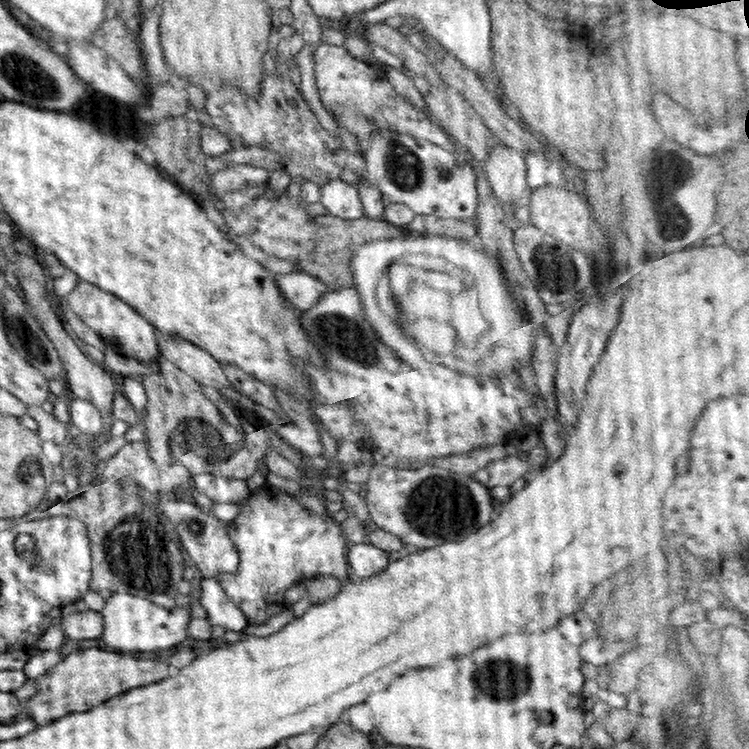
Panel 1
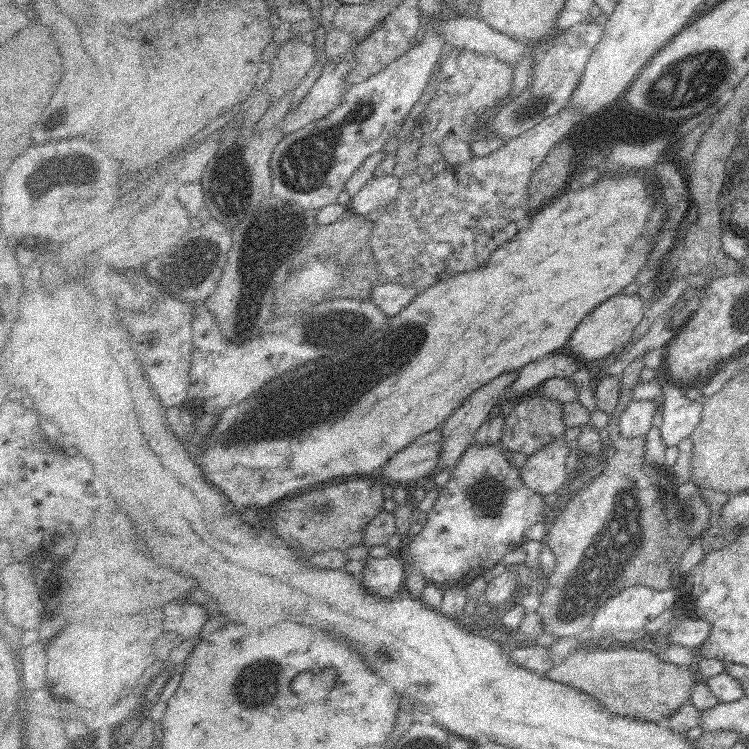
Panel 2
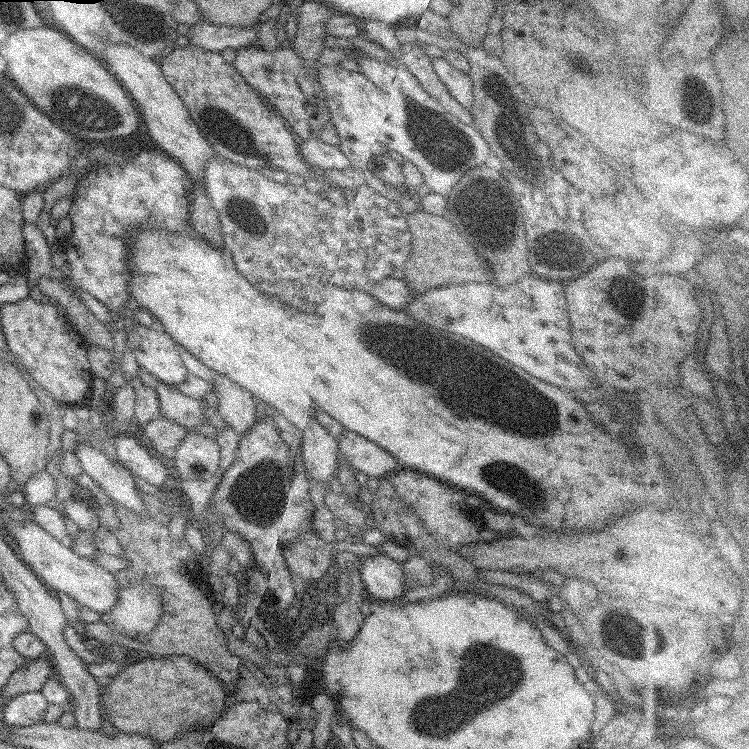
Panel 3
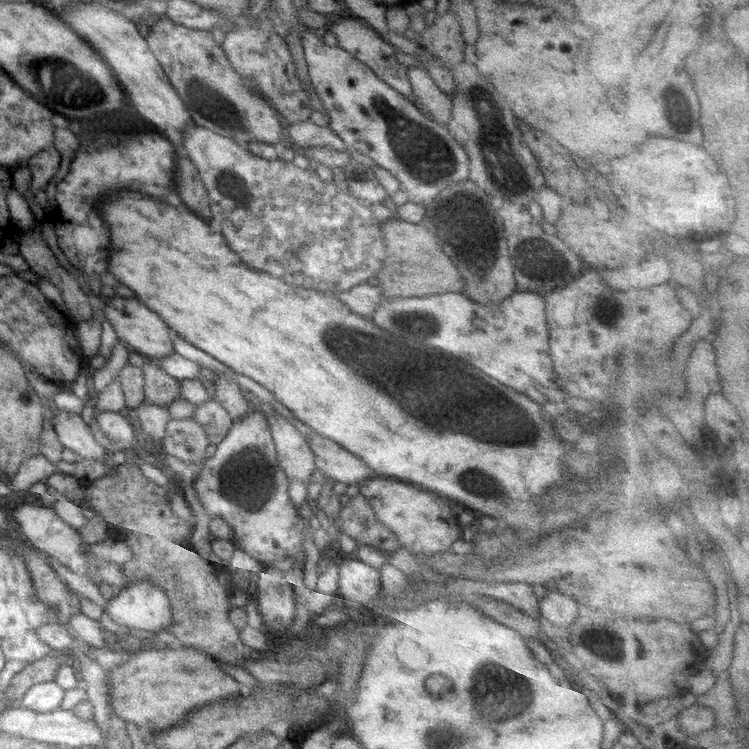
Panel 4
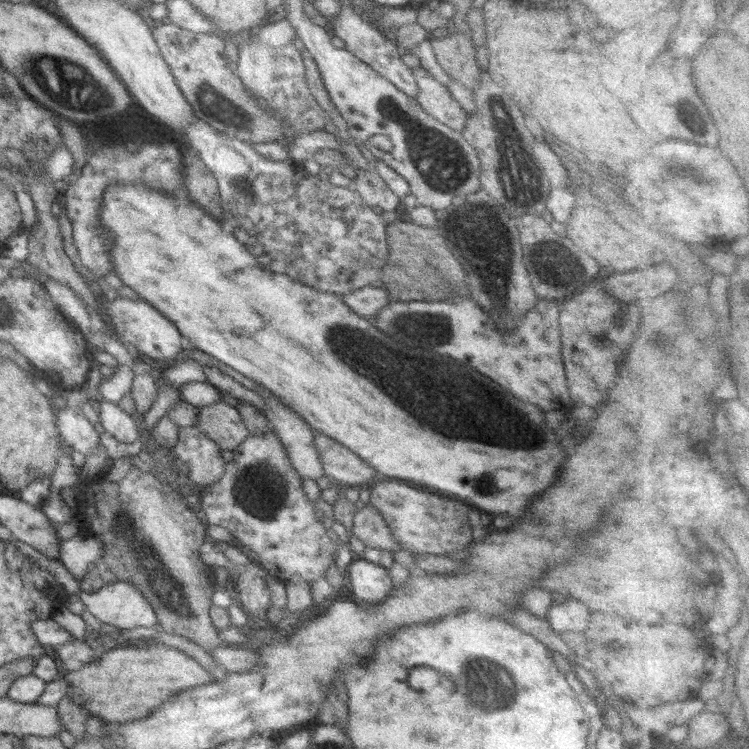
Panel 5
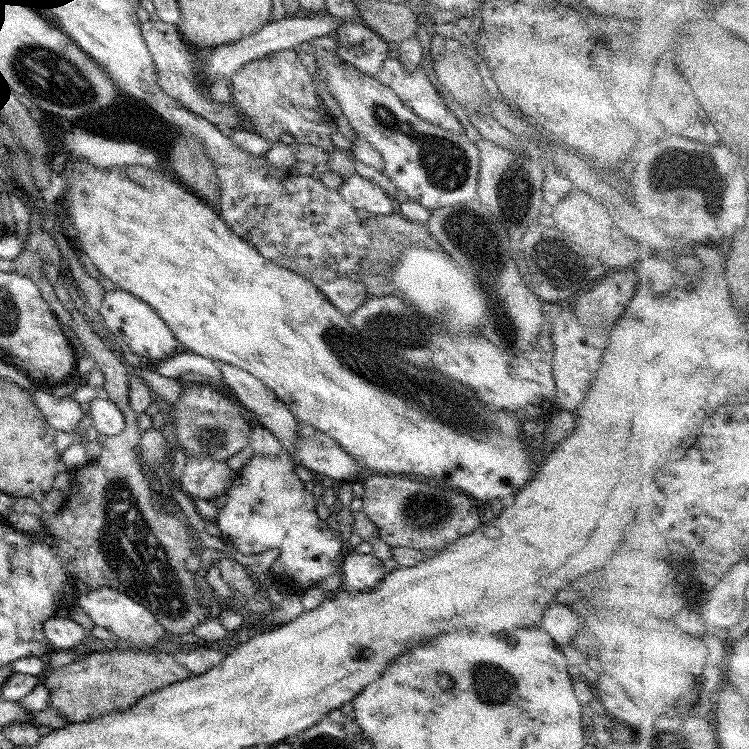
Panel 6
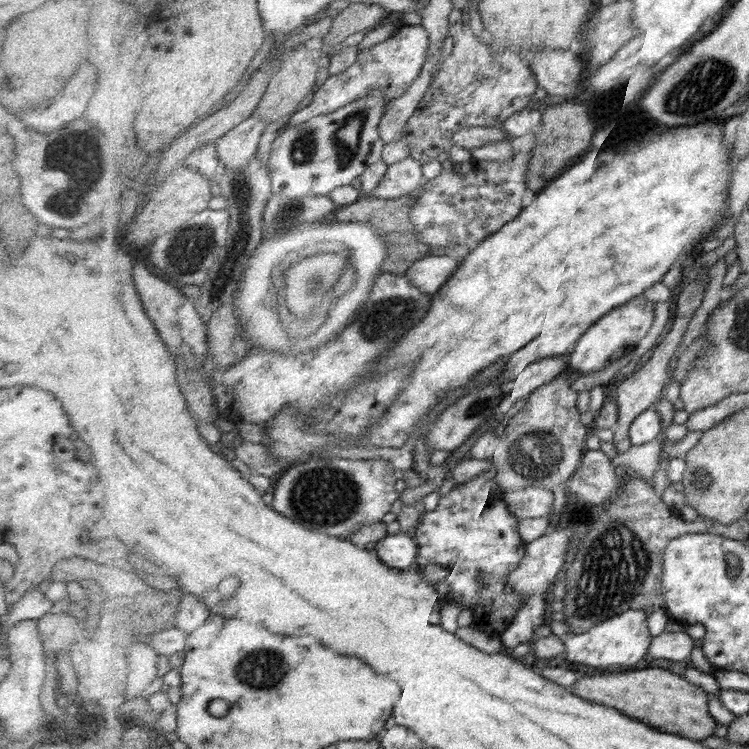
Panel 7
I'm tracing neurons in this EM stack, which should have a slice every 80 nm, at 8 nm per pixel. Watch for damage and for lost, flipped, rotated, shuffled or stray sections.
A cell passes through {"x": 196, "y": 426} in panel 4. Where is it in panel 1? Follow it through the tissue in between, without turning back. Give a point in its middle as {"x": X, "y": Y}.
{"x": 221, "y": 490}

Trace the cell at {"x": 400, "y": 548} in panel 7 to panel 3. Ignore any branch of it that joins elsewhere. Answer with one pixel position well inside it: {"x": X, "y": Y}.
{"x": 384, "y": 579}

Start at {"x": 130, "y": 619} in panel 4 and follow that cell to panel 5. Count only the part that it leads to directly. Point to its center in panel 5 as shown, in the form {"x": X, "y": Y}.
{"x": 119, "y": 604}

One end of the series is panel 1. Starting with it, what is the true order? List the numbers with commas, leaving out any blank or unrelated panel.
1, 7, 6, 2, 5, 4, 3

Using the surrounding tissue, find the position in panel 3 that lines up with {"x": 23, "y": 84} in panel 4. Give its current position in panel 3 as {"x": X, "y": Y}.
{"x": 32, "y": 106}

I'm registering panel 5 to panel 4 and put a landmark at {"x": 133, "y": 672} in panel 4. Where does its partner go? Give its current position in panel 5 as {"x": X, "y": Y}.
{"x": 119, "y": 666}

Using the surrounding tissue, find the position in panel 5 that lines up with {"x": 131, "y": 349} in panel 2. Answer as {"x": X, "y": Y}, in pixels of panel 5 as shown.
{"x": 617, "y": 349}

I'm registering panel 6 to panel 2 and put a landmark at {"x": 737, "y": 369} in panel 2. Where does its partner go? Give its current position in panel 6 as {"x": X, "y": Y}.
{"x": 11, "y": 369}

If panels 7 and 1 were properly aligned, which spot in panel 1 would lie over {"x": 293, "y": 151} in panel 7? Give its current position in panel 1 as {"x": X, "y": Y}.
{"x": 451, "y": 171}

